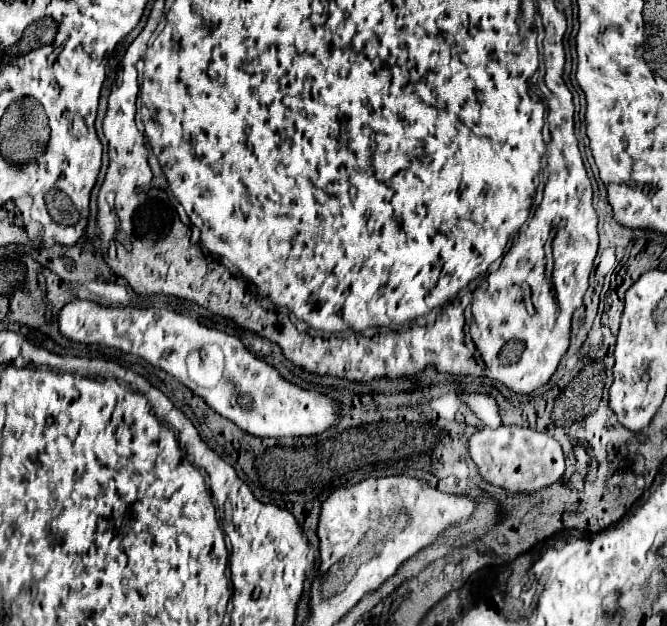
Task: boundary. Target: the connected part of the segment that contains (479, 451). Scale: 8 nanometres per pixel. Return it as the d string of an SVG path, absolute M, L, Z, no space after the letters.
M463 394L461 400L469 404L469 408L485 426L481 428L481 432L475 432L475 436L469 440L469 456L485 482L503 488L507 494L533 494L545 486L551 486L563 476L565 456L561 444L555 438L549 438L545 432L539 432L535 428L500 426L497 404L491 396Z

